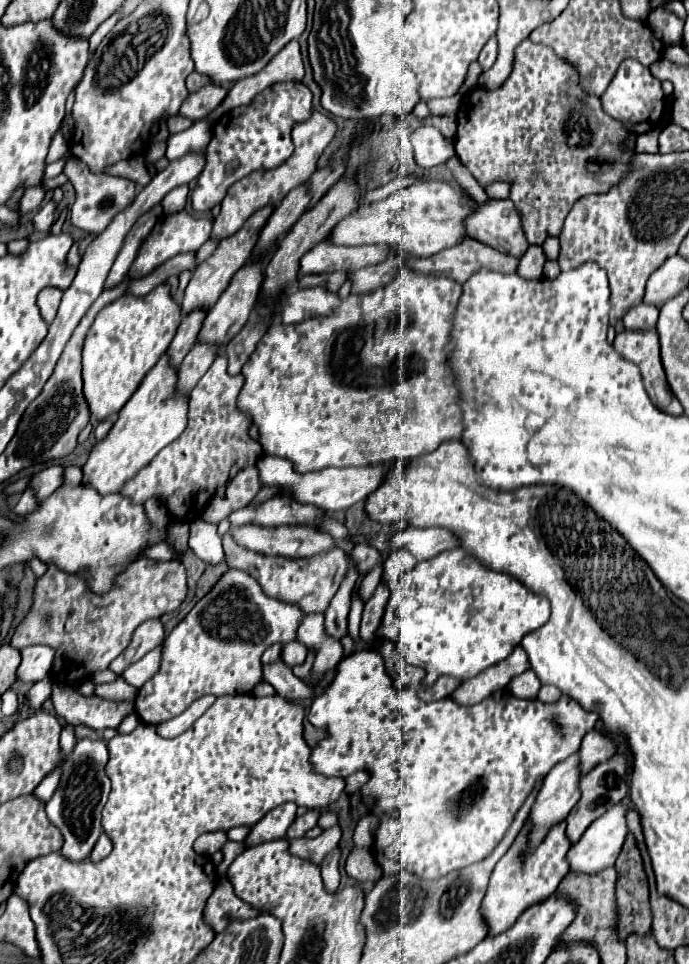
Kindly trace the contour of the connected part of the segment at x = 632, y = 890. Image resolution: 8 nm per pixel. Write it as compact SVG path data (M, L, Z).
M631 834L625 840L625 846L617 858L615 870L619 874L619 880L617 880L617 902L619 902L617 932L619 932L619 938L625 940L629 934L647 934L651 930L651 920L653 920L651 906L649 906L649 886L647 886L647 874L643 868L643 860L637 850L637 842Z

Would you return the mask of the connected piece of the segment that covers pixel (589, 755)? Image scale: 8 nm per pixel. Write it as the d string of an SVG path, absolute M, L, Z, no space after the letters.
M591 730L583 742L581 742L581 748L579 748L579 758L581 758L581 772L587 774L591 768L595 768L597 764L609 760L613 754L617 752L617 744L605 736L603 732L599 730Z

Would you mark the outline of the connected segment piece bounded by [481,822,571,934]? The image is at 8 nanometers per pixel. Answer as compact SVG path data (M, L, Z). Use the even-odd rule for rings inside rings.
M557 822L545 834L543 844L539 844L537 848L531 850L529 848L531 826L527 824L527 826L523 826L519 836L511 844L507 854L497 862L497 866L491 874L489 888L483 898L483 906L481 906L481 914L487 920L491 934L499 934L499 932L507 930L527 906L545 900L547 896L551 896L557 890L563 876L569 872L567 870L567 850L571 848L571 842L565 834L565 828L567 828L565 822Z

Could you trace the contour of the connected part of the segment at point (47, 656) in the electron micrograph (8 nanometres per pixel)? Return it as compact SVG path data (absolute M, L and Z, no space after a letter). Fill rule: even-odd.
M27 646L21 650L21 666L17 670L17 678L23 682L39 682L49 676L55 650L51 646Z

